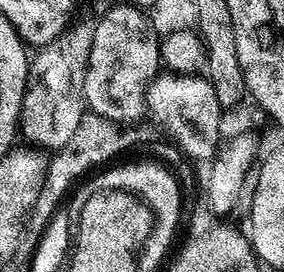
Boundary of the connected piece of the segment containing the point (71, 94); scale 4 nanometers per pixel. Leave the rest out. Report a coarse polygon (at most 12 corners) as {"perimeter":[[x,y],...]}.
{"perimeter":[[73,22],[28,66],[21,134],[57,151],[86,111],[95,22]]}

